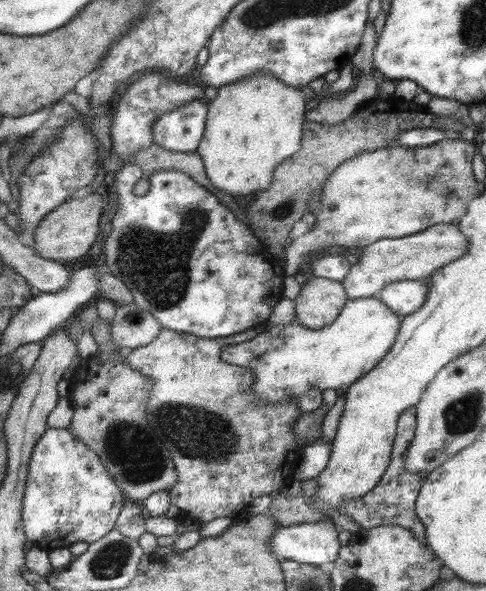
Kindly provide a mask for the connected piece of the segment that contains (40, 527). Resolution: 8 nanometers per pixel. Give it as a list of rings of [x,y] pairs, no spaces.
[[[46,428],[29,458],[21,523],[32,546],[48,552],[82,541],[93,543],[115,525],[123,497],[102,461],[68,429]]]

